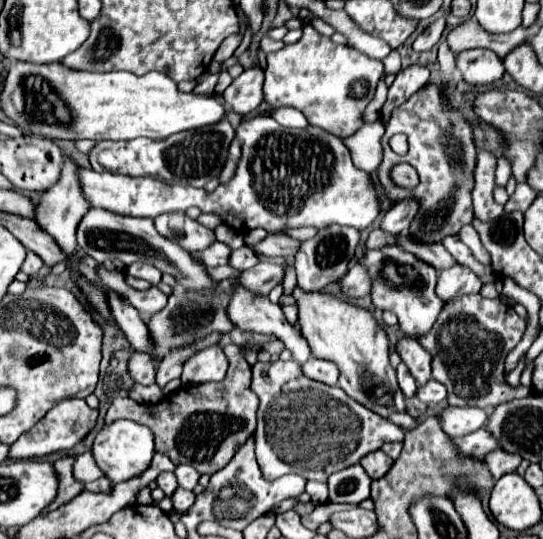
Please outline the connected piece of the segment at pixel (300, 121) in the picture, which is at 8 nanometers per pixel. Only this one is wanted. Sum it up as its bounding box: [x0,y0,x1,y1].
[273,107,309,129]

